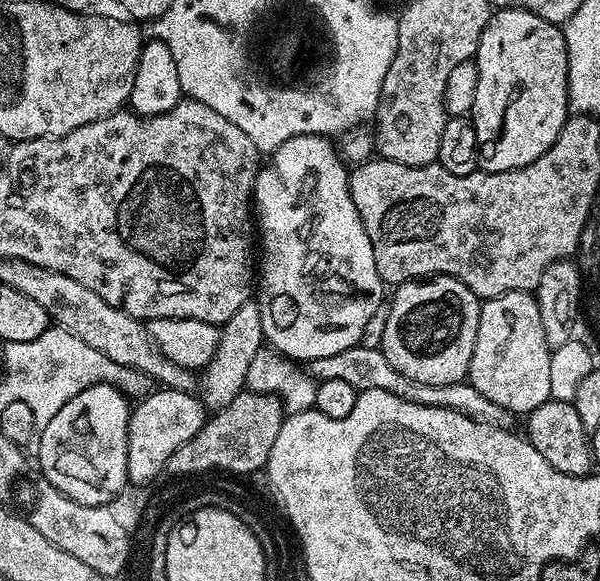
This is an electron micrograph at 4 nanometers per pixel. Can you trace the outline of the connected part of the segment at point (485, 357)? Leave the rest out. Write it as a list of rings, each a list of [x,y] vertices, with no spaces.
[[[515,290],[496,298],[485,298],[480,303],[478,340],[474,340],[474,354],[470,356],[466,381],[501,411],[526,416],[552,398],[551,355],[546,332],[542,332],[542,316],[538,312],[535,293]]]

